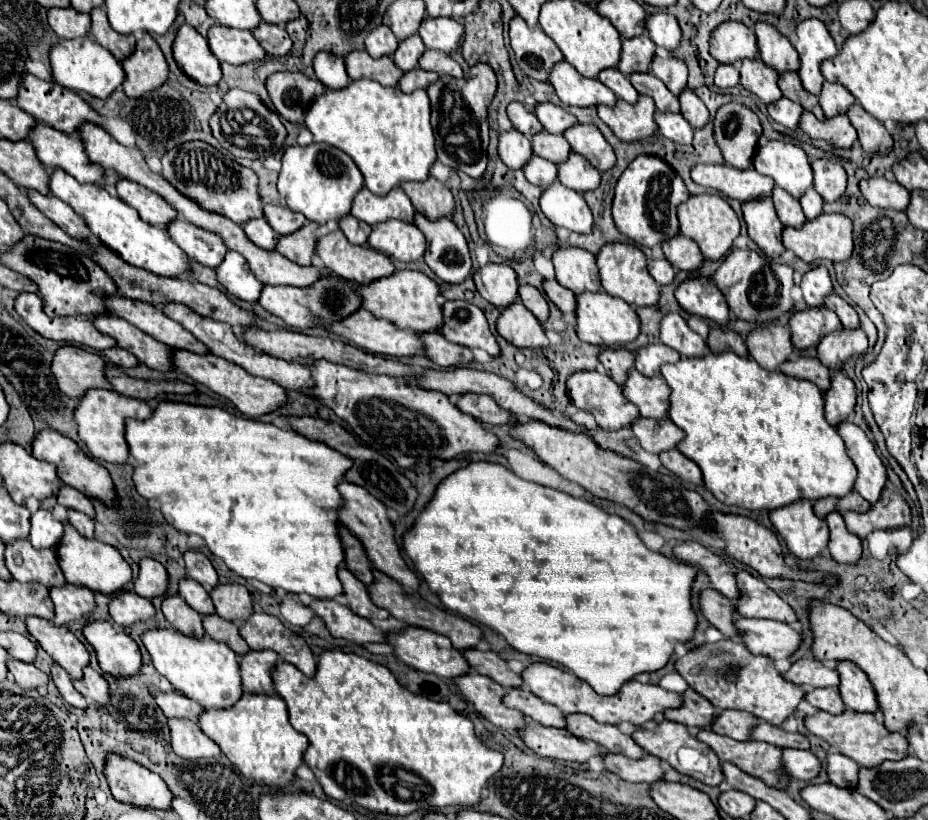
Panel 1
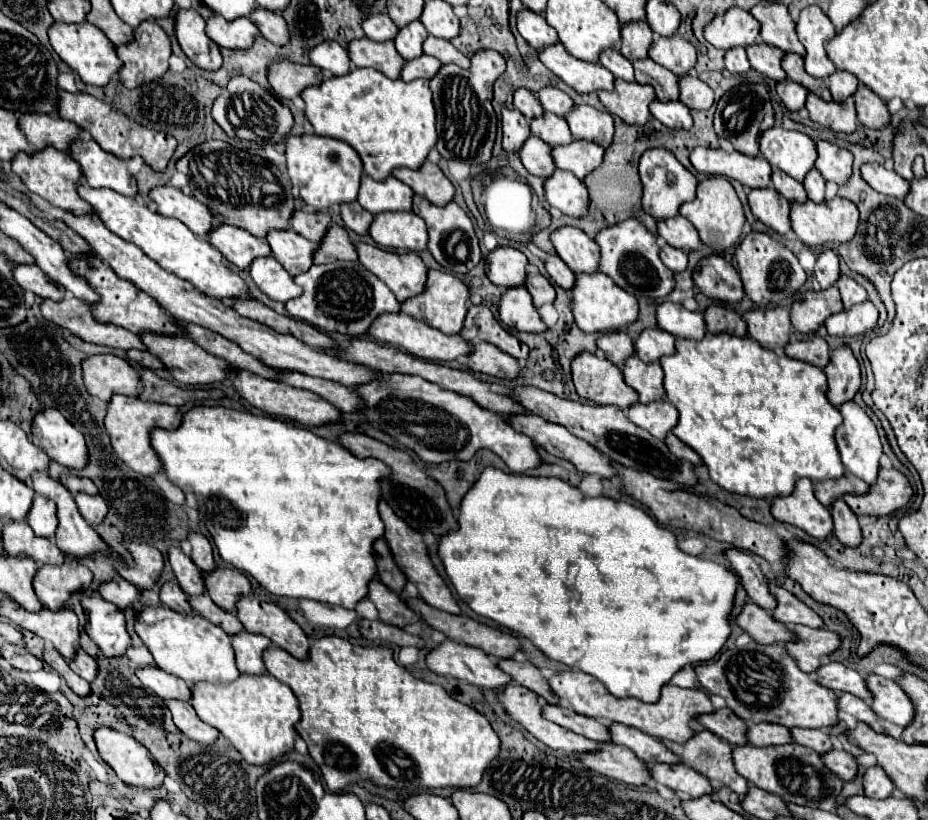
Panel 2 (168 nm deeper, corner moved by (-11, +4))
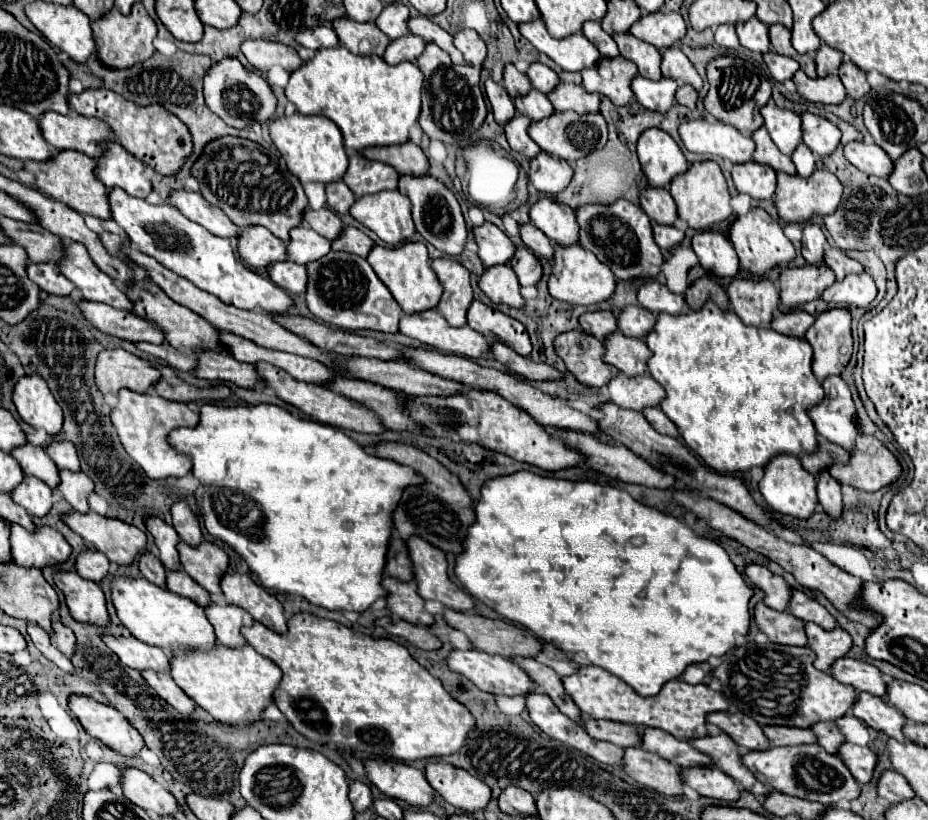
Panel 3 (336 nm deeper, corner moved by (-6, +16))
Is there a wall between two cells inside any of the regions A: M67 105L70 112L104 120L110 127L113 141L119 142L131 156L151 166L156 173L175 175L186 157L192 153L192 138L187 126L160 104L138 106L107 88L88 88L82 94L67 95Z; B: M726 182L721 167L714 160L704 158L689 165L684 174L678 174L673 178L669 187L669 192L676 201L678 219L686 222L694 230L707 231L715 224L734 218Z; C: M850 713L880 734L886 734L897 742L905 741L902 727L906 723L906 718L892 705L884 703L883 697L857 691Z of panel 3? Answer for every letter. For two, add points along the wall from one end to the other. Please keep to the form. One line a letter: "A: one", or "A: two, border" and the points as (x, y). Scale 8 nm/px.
A: one
B: one
C: one

